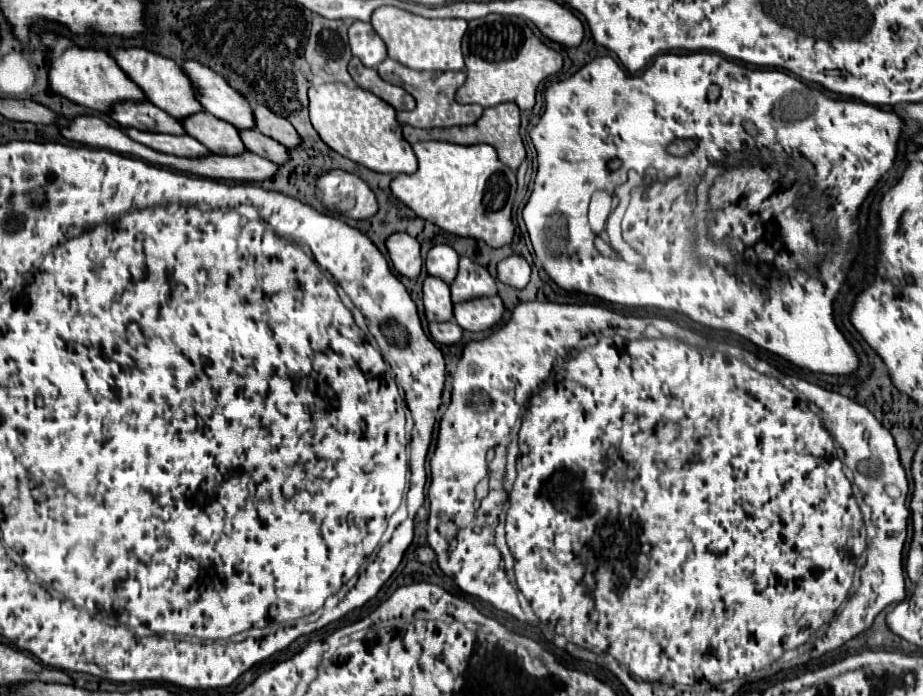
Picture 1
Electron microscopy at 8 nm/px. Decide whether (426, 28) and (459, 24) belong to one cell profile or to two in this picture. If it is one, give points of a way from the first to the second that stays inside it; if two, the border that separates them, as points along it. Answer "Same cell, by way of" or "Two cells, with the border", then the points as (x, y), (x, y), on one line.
Same cell, by way of (443, 26)

